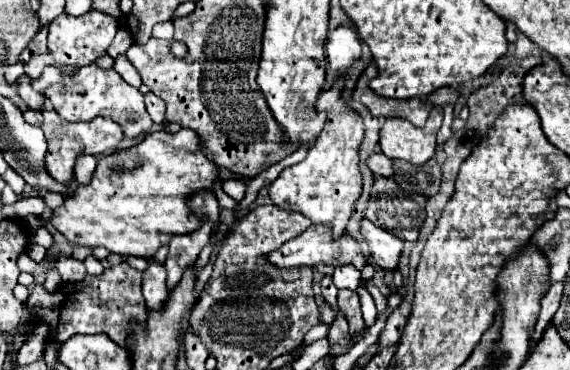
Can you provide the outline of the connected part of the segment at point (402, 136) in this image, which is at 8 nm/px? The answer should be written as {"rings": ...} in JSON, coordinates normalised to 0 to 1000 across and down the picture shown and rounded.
{"rings":[[[763,286],[742,346],[728,346],[707,319],[679,319],[668,346],[668,405],[679,427],[714,432],[728,449],[746,443],[767,400],[767,357],[774,346],[777,292]]]}

